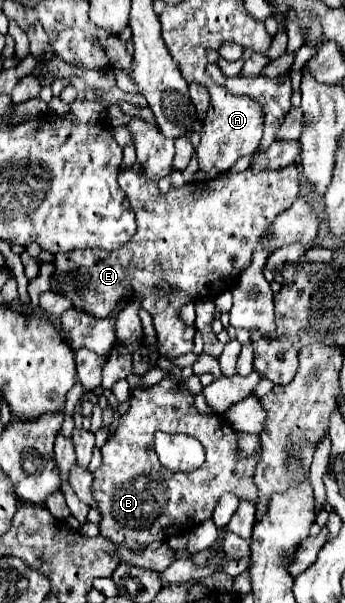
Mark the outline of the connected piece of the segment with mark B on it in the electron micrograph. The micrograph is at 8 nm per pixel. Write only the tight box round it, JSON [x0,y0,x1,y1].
[93,379,261,549]

